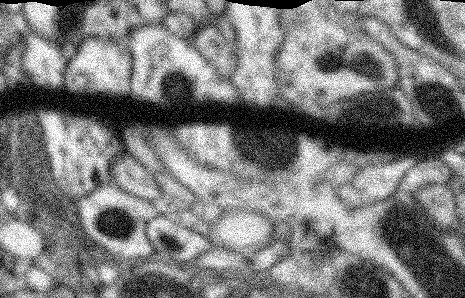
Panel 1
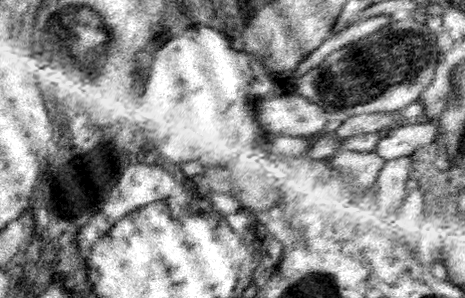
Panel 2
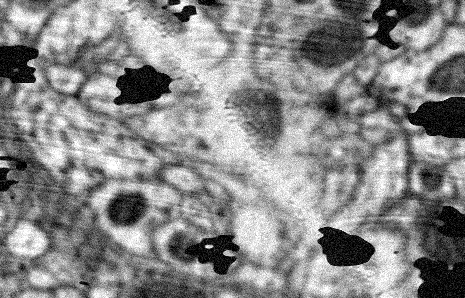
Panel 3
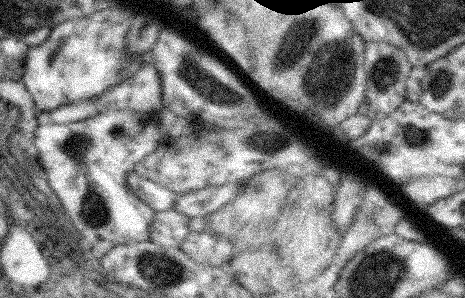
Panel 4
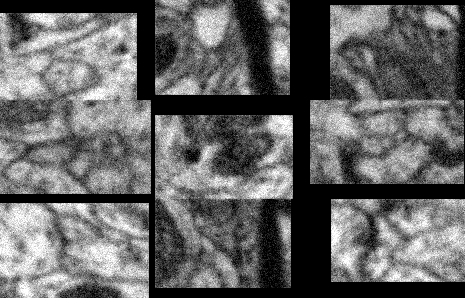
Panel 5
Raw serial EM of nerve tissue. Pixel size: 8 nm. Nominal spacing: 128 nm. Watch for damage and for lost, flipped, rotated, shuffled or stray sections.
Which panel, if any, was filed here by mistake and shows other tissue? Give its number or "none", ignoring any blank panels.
2

